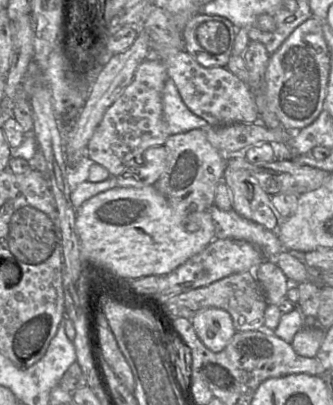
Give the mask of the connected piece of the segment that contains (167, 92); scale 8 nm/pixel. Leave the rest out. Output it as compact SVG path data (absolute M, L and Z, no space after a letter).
M171 78L165 82L162 93L163 117L169 135L185 133L193 129L208 129L207 121L195 115L183 102Z

